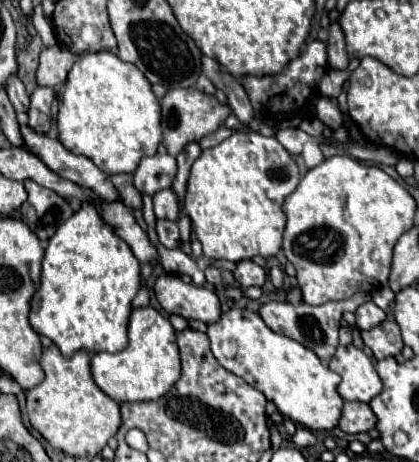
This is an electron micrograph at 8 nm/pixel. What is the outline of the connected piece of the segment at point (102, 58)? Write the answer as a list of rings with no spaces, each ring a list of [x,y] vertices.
[[[106,50],[102,52],[84,52],[80,60],[68,72],[66,82],[58,90],[58,132],[60,142],[66,150],[90,158],[106,174],[132,174],[142,156],[154,156],[158,144],[162,142],[160,128],[160,104],[152,94],[150,82],[144,74],[128,62],[122,62],[116,54]]]

